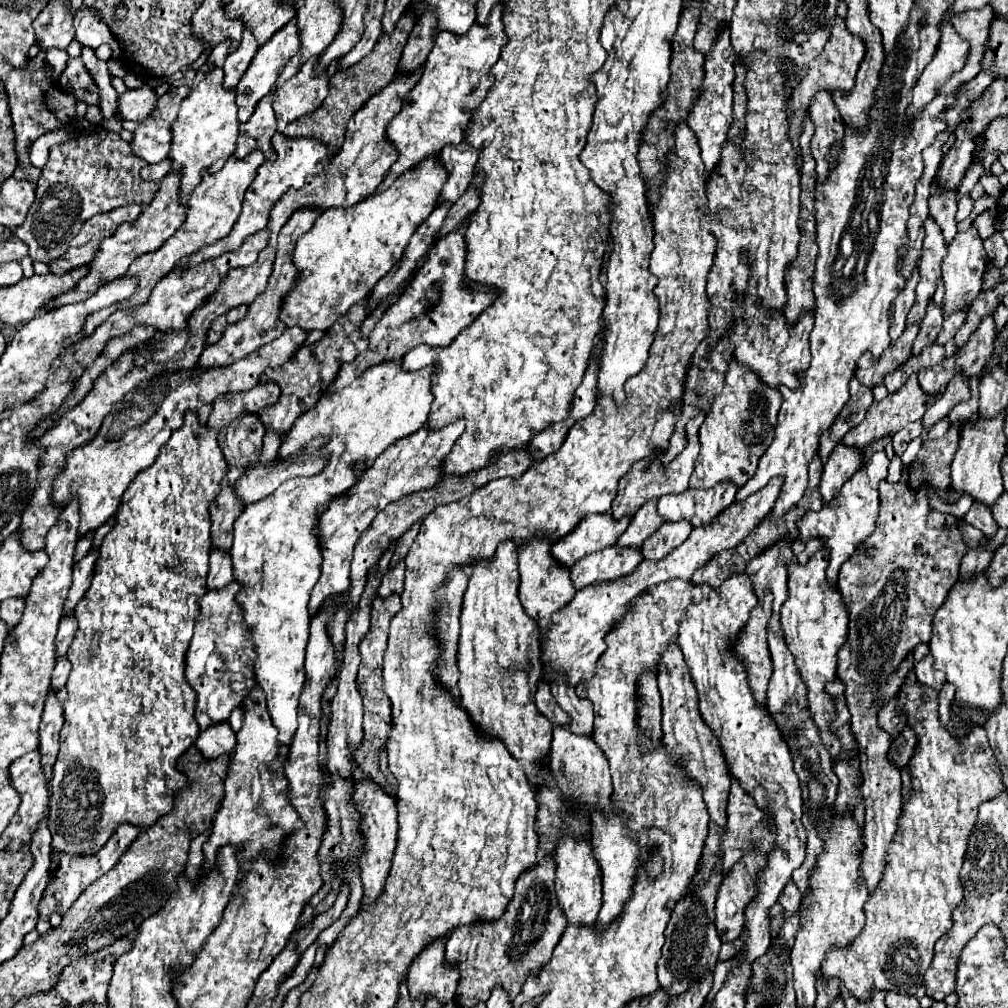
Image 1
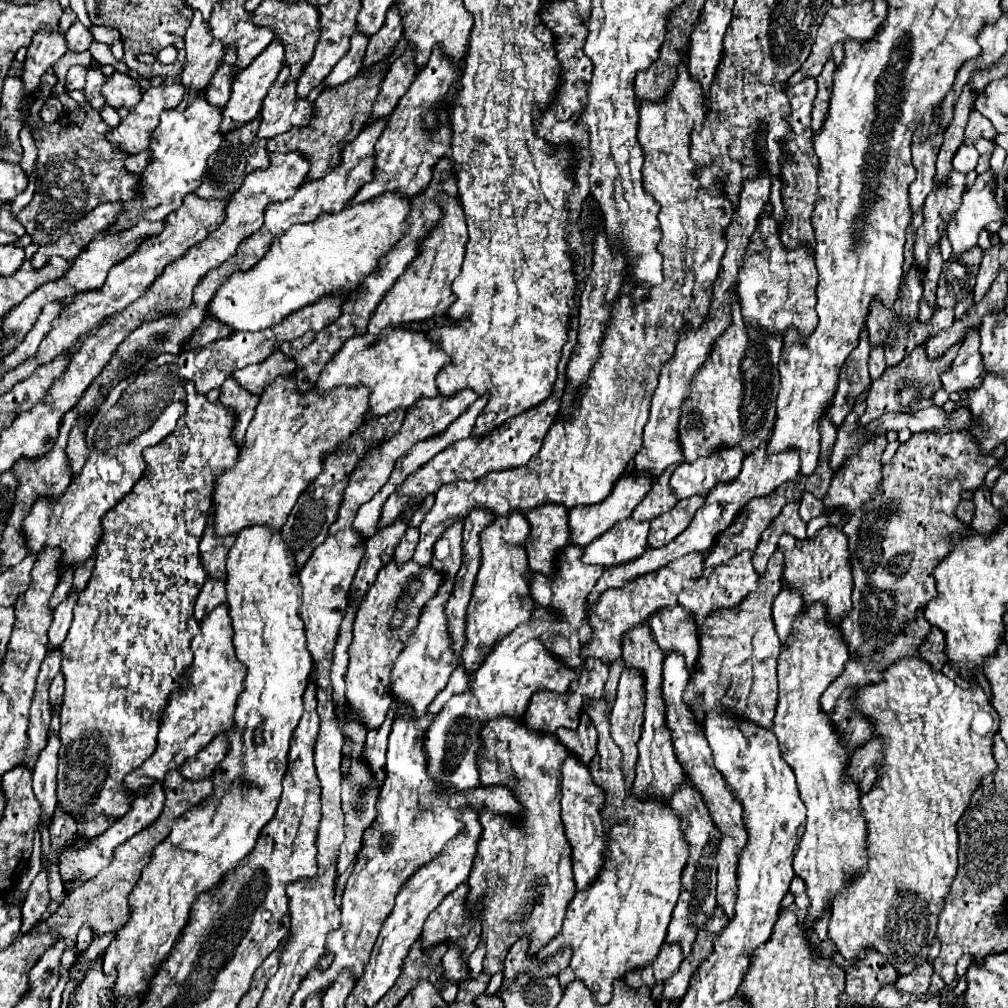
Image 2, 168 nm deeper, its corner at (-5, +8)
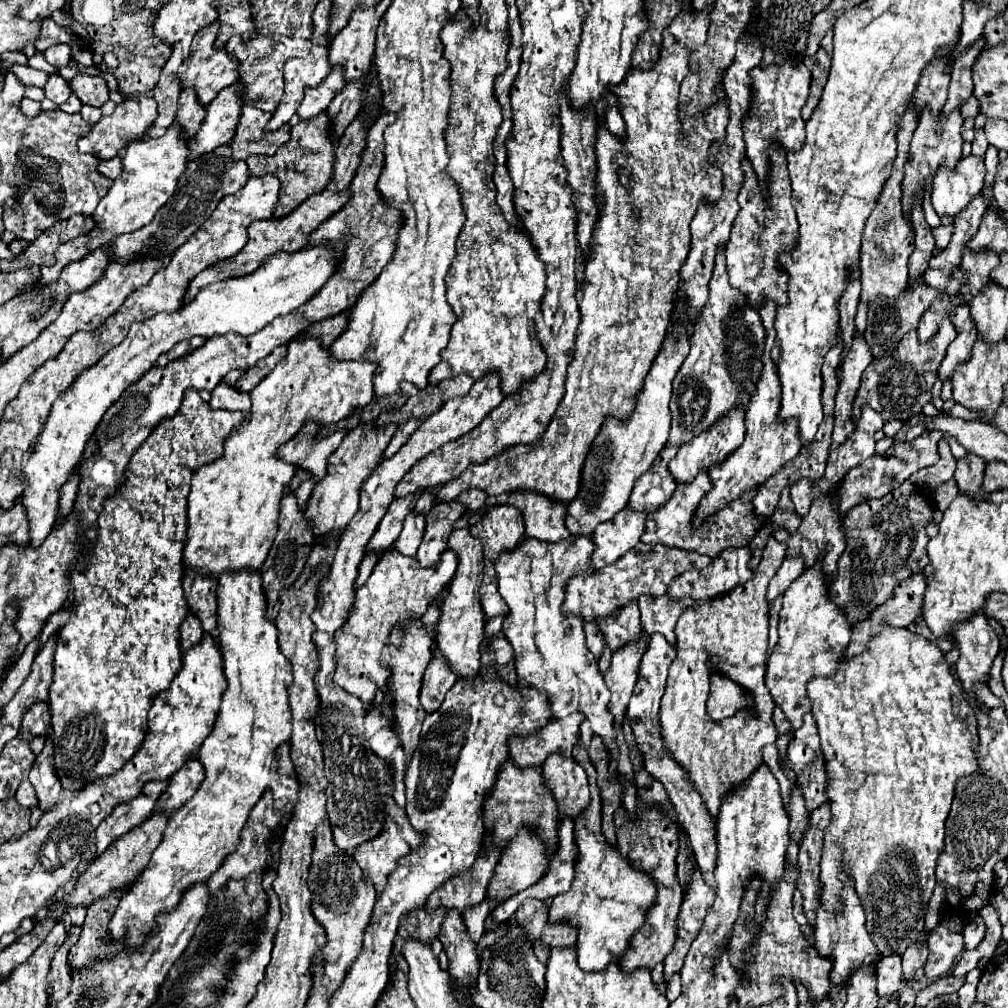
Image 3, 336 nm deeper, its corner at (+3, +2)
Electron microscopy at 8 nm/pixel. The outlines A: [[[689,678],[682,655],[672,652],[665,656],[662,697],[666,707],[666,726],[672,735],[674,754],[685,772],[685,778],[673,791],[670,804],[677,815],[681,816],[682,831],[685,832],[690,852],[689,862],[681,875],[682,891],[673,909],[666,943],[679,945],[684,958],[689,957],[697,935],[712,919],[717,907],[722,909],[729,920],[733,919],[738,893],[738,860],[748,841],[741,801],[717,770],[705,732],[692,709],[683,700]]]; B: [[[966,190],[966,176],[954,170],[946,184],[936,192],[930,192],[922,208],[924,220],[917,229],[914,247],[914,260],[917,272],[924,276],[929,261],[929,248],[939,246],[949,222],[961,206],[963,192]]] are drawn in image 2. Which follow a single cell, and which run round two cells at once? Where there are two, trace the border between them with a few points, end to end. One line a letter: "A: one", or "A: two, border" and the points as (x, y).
A: two, border (685, 777), (704, 799), (709, 816), (721, 835), (715, 856), (715, 901), (718, 906)
B: one

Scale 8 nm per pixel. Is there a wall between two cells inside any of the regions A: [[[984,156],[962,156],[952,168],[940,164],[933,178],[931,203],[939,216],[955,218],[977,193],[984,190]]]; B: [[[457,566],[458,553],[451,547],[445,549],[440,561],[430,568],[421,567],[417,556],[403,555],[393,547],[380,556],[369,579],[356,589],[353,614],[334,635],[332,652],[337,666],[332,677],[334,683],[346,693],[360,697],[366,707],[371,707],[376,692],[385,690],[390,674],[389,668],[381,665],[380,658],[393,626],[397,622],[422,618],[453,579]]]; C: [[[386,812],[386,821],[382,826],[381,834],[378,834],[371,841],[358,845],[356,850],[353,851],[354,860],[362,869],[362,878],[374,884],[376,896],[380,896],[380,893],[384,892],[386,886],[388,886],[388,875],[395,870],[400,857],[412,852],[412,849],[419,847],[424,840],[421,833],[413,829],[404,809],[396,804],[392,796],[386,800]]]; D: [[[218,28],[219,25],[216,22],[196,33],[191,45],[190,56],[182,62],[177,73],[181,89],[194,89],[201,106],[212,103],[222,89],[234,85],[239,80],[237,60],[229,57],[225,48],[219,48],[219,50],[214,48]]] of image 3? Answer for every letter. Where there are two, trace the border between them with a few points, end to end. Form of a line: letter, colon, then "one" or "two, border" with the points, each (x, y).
A: one
B: one
C: one
D: one

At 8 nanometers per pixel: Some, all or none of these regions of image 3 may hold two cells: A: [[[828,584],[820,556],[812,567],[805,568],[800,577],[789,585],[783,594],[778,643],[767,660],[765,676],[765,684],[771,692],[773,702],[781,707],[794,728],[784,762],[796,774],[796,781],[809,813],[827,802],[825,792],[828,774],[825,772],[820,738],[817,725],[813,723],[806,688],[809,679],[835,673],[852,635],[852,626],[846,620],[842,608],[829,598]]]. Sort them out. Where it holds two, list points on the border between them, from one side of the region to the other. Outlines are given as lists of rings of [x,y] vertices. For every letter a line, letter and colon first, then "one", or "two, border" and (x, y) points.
A: two, border (809, 712), (802, 717), (803, 722), (800, 726), (794, 729)

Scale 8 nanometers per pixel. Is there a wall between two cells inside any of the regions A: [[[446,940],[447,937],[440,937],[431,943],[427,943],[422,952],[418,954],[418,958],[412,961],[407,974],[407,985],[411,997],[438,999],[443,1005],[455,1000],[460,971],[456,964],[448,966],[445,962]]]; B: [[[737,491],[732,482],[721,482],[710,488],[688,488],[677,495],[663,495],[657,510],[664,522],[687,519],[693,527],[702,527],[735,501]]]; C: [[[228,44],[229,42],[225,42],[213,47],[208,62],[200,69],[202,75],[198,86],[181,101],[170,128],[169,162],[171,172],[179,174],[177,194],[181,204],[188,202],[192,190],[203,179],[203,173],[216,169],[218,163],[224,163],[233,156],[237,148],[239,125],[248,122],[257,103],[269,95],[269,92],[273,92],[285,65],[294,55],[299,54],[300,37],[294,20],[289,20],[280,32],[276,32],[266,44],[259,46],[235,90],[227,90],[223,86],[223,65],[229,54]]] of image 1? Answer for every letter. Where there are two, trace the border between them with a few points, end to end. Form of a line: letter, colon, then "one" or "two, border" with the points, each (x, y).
A: one
B: one
C: two, border (235, 89), (236, 117), (240, 123)

